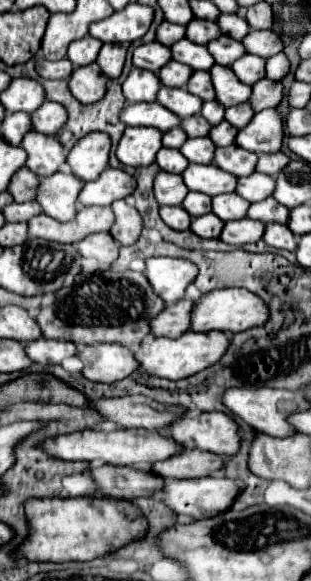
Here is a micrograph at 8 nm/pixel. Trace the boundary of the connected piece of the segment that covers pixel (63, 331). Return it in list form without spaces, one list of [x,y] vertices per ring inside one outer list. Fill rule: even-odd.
[[[104,270],[94,274],[80,274],[70,288],[62,288],[56,294],[52,306],[42,306],[36,322],[42,328],[44,338],[68,340],[74,344],[140,344],[150,336],[150,318],[162,312],[162,298],[154,294],[148,278],[140,272]]]

